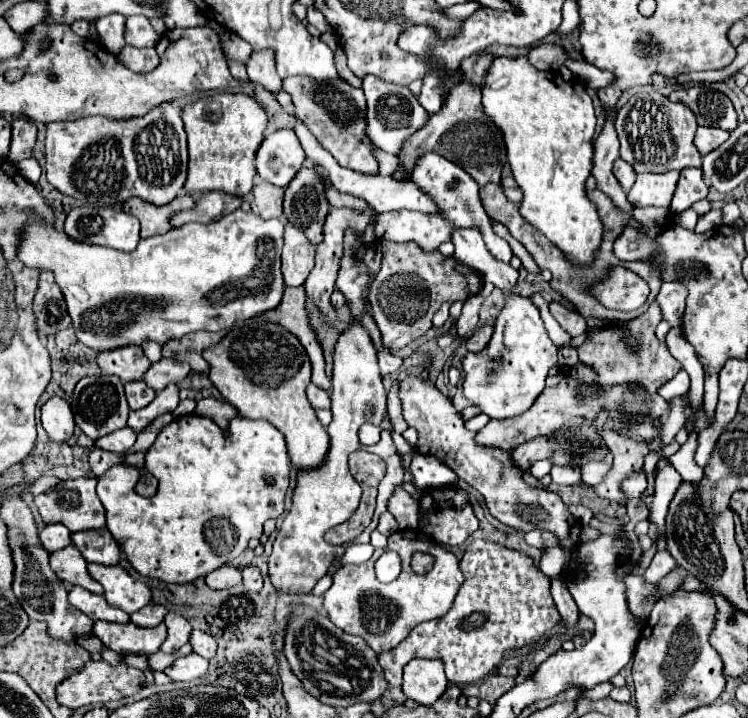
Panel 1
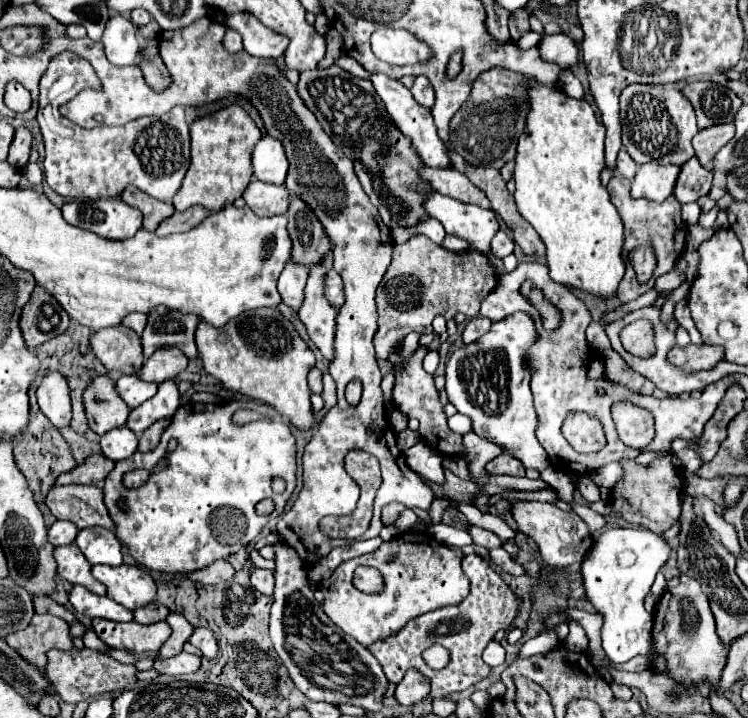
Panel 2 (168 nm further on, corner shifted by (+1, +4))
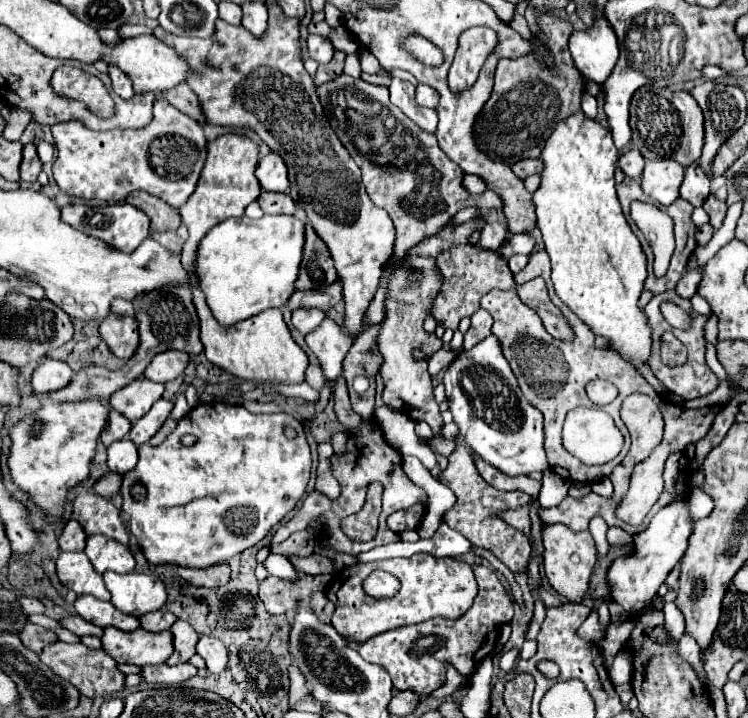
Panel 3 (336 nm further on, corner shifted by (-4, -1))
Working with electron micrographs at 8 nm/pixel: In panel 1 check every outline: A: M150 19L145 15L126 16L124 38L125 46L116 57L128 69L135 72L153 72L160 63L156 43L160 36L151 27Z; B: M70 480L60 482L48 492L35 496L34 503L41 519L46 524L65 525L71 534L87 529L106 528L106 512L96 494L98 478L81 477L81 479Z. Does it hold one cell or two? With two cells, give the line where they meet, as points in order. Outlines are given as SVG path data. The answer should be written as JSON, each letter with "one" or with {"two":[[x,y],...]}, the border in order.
{"A":{"two":[[126,45],[129,44],[137,47],[149,45],[155,48]]},"B":"one"}

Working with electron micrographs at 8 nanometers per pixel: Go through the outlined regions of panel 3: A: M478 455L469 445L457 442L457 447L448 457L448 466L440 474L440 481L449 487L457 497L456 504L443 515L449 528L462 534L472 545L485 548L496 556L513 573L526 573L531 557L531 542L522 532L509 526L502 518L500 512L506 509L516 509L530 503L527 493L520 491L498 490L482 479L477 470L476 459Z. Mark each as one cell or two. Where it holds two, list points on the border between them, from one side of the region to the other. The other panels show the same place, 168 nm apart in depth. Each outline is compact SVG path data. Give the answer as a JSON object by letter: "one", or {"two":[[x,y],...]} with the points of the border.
{"A":"one"}

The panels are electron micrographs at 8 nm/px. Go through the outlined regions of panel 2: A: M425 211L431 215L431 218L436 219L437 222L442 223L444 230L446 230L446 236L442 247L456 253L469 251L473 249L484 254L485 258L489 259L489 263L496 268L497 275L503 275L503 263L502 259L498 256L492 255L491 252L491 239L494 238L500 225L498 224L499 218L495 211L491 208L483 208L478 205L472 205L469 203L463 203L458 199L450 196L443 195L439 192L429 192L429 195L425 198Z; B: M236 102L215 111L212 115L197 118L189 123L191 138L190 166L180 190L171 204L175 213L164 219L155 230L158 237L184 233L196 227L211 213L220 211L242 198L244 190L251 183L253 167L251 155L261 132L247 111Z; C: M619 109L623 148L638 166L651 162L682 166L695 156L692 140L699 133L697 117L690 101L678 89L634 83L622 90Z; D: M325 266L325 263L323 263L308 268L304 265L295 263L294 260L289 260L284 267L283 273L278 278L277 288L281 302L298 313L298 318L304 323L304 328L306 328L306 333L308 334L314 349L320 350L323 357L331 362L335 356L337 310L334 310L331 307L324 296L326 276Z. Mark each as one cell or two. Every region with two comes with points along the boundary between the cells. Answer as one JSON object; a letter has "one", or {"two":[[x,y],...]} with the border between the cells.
{"A":{"two":[[447,234],[451,233],[463,238],[468,243],[469,248]]},"B":{"two":[[175,212],[186,210],[190,206],[201,205],[209,213]]},"C":"one","D":{"two":[[310,268],[304,288],[304,297],[297,312]]}}

